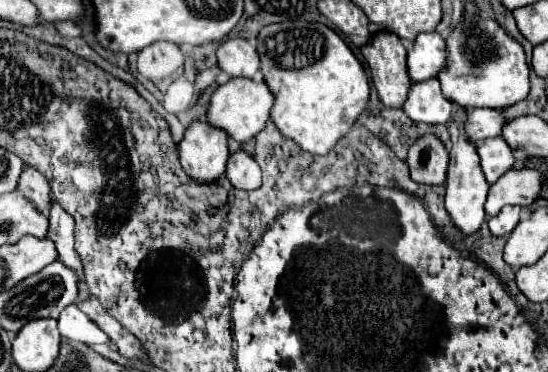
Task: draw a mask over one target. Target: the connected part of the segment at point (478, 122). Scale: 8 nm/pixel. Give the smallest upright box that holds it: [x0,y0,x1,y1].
[465,108,505,144]

